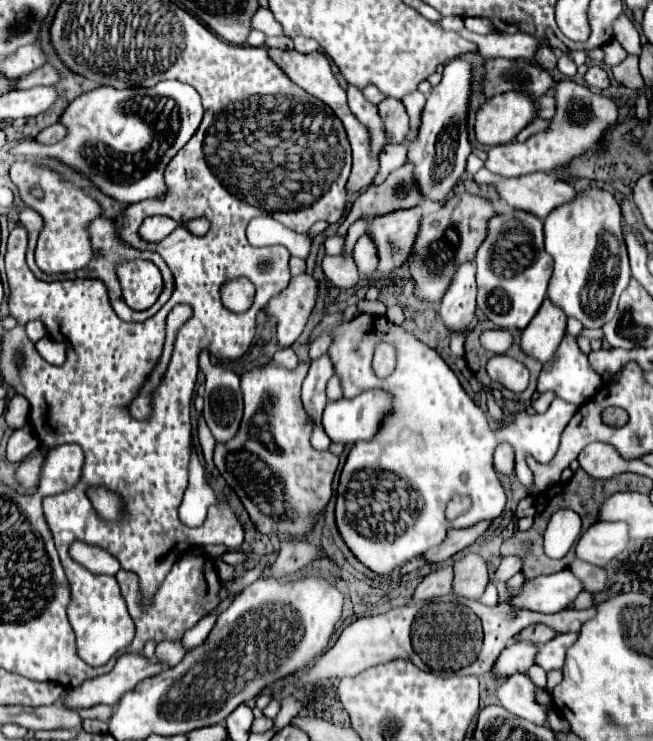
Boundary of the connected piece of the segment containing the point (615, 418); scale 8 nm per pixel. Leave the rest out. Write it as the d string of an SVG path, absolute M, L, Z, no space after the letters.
M608 408L604 410L604 422L606 424L624 424L628 420L628 414L622 412L622 408Z

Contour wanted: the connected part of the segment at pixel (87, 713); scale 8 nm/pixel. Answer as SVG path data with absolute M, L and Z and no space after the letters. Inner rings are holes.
M92 706L92 708L86 708L86 710L78 710L78 714L82 718L96 718L96 720L108 722L110 716L112 716L112 706Z

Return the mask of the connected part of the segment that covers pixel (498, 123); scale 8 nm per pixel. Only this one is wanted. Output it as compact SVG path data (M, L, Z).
M520 92L498 94L480 104L474 122L476 140L484 146L512 142L514 136L534 120L538 106L534 98Z

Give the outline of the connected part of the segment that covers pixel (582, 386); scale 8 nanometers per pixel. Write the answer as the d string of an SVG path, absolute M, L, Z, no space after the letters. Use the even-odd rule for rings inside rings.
M566 334L558 352L548 360L538 378L538 392L552 390L556 396L582 406L600 388L600 378L588 366L588 358L580 352L576 338Z

